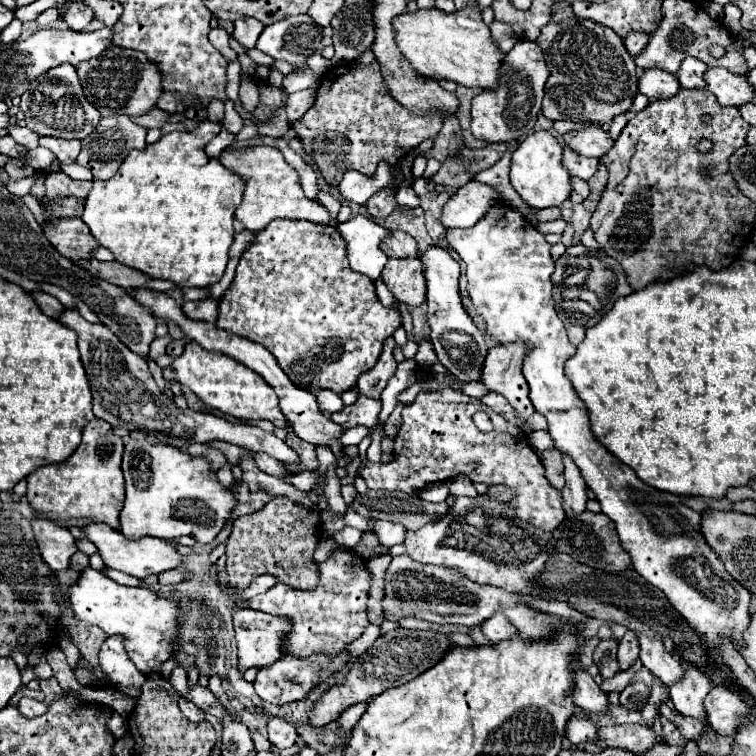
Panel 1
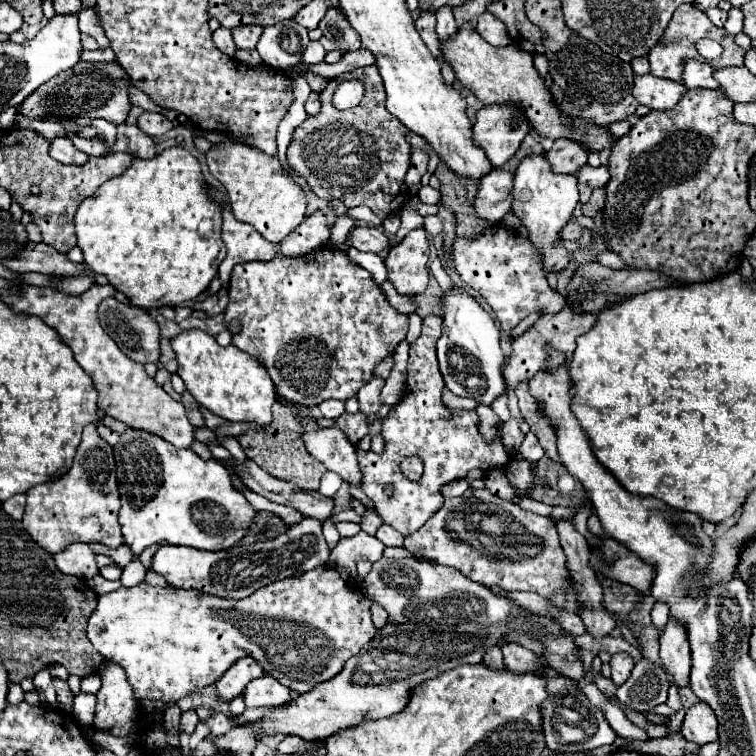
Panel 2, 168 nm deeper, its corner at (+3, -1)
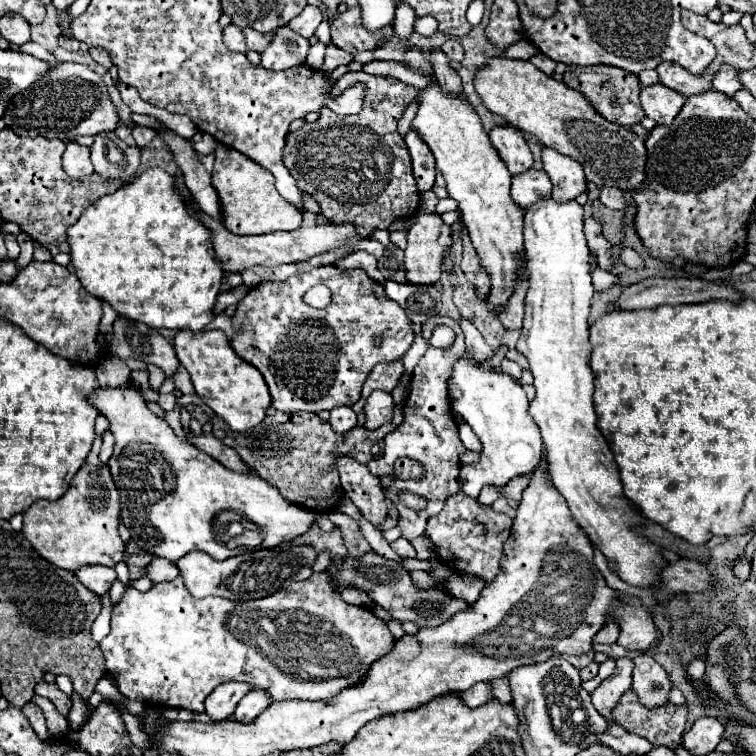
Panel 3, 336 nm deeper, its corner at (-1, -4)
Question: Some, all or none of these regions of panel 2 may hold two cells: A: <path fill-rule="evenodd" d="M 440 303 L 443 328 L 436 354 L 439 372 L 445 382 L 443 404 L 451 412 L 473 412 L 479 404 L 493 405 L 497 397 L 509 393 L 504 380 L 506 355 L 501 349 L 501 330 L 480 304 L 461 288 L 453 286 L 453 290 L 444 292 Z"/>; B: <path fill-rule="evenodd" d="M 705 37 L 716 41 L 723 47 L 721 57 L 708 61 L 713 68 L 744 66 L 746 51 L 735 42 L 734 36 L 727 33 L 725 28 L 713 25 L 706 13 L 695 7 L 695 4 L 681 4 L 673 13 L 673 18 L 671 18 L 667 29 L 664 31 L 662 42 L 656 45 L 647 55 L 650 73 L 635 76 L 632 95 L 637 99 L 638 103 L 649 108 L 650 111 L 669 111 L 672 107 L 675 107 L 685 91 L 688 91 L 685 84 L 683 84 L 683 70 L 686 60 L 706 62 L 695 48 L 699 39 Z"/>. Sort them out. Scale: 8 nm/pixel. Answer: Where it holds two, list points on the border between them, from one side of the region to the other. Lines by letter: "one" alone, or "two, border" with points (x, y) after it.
A: two, border (445, 388), (459, 396), (474, 398), (480, 403)
B: two, border (649, 74), (666, 78), (682, 82)

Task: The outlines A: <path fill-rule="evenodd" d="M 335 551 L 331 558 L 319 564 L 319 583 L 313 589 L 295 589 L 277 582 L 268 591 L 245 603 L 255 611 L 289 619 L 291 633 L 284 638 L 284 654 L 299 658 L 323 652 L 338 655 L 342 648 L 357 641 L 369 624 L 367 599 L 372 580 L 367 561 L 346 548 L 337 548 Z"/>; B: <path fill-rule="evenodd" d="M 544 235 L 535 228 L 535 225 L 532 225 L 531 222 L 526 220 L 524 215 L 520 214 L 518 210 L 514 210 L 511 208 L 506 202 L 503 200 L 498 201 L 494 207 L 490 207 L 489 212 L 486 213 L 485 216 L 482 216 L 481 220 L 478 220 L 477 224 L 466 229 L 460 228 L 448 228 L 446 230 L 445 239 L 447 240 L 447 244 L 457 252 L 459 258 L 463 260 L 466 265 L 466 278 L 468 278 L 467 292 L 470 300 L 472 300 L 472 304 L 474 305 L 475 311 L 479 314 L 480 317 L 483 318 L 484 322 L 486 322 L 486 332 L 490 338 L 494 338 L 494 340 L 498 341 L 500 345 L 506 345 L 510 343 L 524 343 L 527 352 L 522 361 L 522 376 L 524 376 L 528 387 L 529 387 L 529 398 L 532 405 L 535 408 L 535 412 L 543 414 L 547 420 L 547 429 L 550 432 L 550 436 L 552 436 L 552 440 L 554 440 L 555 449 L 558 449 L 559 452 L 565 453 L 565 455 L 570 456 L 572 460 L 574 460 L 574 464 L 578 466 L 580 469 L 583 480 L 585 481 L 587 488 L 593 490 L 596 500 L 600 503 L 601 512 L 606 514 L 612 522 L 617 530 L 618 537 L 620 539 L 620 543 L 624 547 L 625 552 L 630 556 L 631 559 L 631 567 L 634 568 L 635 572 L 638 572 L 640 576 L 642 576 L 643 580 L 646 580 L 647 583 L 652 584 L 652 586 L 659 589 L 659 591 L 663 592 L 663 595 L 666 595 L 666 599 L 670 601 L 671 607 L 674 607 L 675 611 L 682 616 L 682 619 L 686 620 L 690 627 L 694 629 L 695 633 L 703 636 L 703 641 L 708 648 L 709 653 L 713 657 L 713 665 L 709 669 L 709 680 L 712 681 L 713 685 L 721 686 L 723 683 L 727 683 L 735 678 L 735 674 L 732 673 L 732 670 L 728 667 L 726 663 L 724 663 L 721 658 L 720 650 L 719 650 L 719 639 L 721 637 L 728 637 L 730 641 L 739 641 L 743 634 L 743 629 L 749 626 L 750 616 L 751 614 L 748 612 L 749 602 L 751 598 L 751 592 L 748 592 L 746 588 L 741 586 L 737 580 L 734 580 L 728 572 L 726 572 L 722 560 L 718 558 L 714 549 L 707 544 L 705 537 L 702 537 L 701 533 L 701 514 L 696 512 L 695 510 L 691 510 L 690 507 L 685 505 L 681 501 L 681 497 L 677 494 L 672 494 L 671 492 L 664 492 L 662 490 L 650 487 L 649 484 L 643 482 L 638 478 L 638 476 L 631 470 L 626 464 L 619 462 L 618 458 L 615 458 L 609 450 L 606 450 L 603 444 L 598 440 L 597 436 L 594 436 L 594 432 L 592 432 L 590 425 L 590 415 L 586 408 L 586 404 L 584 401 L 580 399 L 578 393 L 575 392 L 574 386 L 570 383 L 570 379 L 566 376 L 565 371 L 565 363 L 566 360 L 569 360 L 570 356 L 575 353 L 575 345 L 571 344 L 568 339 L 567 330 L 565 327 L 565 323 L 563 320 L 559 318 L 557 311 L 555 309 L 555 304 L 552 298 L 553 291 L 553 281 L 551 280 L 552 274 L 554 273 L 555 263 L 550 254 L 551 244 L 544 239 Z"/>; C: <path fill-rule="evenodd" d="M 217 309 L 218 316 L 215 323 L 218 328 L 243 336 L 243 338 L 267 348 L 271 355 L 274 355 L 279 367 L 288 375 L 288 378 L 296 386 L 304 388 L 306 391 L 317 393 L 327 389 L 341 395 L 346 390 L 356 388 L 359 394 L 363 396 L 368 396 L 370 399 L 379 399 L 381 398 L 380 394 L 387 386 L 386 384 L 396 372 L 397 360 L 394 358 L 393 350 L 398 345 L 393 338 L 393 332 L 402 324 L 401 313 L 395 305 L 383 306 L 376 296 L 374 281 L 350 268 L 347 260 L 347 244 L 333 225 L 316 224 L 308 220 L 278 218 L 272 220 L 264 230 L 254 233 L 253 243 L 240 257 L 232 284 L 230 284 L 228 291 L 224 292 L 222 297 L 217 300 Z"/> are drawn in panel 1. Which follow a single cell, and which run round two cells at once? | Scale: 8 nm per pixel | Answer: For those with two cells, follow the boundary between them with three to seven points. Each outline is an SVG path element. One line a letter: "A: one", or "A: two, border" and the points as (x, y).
A: one
B: one
C: two, border (392, 336), (390, 335), (384, 341), (377, 360), (357, 379), (355, 387)

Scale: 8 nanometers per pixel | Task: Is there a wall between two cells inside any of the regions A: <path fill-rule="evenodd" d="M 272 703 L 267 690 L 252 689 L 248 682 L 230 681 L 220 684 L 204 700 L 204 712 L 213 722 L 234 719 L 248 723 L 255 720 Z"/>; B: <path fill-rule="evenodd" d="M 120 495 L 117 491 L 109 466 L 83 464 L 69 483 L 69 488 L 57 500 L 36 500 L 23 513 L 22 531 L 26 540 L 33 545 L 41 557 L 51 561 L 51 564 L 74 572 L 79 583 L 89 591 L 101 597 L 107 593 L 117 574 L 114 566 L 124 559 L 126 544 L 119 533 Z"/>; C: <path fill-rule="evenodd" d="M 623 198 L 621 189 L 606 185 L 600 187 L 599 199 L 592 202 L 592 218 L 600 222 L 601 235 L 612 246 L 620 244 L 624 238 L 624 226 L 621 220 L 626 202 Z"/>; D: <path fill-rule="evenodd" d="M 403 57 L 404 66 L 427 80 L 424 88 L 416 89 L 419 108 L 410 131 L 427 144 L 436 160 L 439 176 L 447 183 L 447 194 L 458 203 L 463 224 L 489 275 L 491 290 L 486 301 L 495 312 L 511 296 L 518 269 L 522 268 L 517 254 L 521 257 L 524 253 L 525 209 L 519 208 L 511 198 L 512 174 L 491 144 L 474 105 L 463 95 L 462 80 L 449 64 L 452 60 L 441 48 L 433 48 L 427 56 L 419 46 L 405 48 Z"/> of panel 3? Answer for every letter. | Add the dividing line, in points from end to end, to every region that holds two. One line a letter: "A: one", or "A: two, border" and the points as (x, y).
A: two, border (251, 688), (236, 704), (232, 718)
B: two, border (112, 567), (96, 563), (83, 564), (74, 572)
C: two, border (598, 200), (608, 208), (622, 212)
D: two, border (428, 56), (438, 83), (446, 90), (462, 94)

